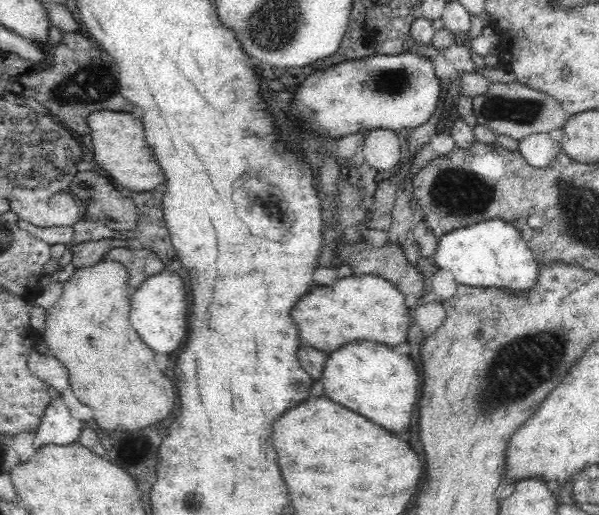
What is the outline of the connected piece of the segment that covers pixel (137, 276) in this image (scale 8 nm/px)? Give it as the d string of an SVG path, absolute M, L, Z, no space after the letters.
M128 247L114 248L104 254L101 262L122 263L129 272L128 284L131 292L138 290L151 276L165 272L164 264L158 259L158 255L146 249L133 252Z

